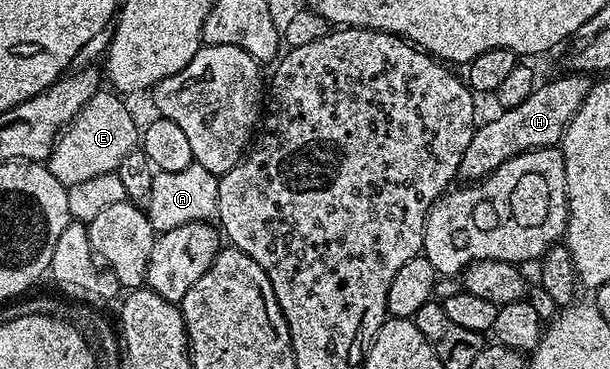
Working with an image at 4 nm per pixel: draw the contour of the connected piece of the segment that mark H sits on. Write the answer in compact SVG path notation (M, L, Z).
M567 75L560 76L557 80L548 80L545 84L537 83L524 102L497 111L497 116L485 124L483 121L473 131L470 146L466 146L466 154L462 154L459 179L464 182L479 182L512 156L529 152L531 148L557 147L563 141L564 132L574 114L578 114L590 87L587 75Z

